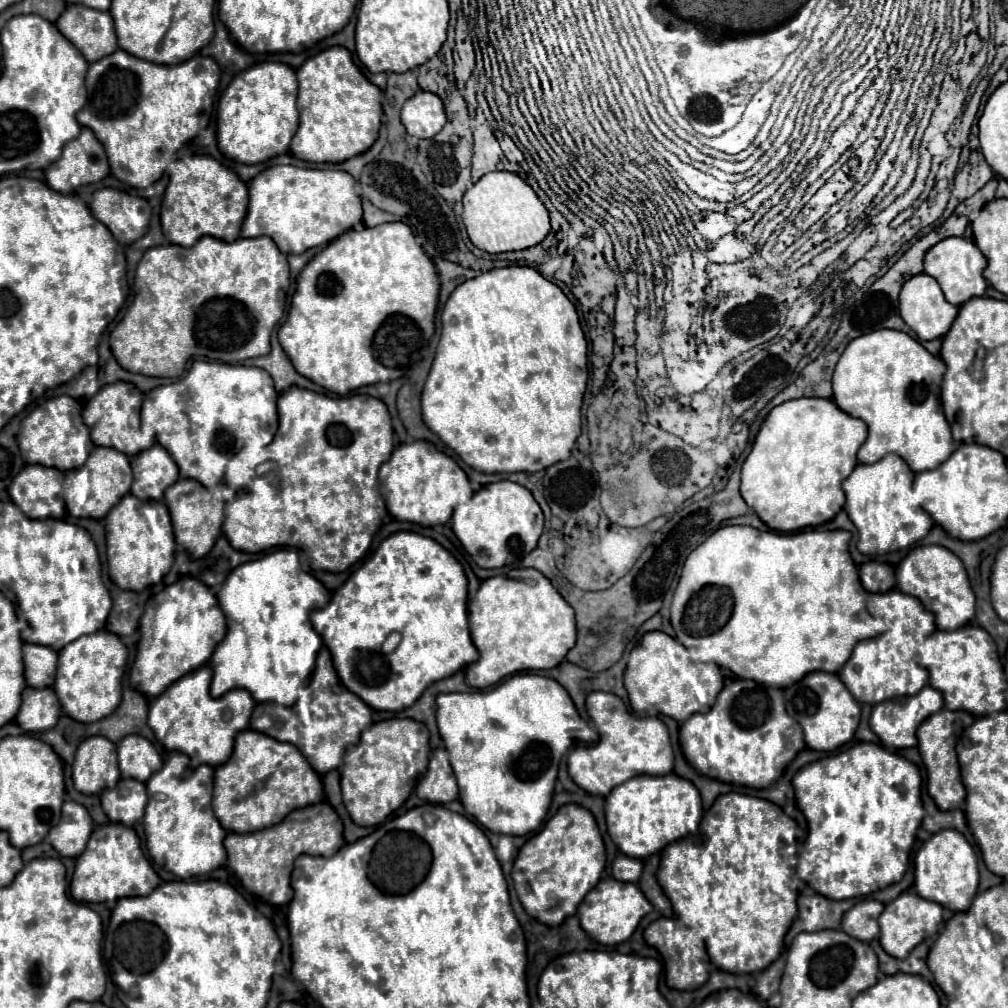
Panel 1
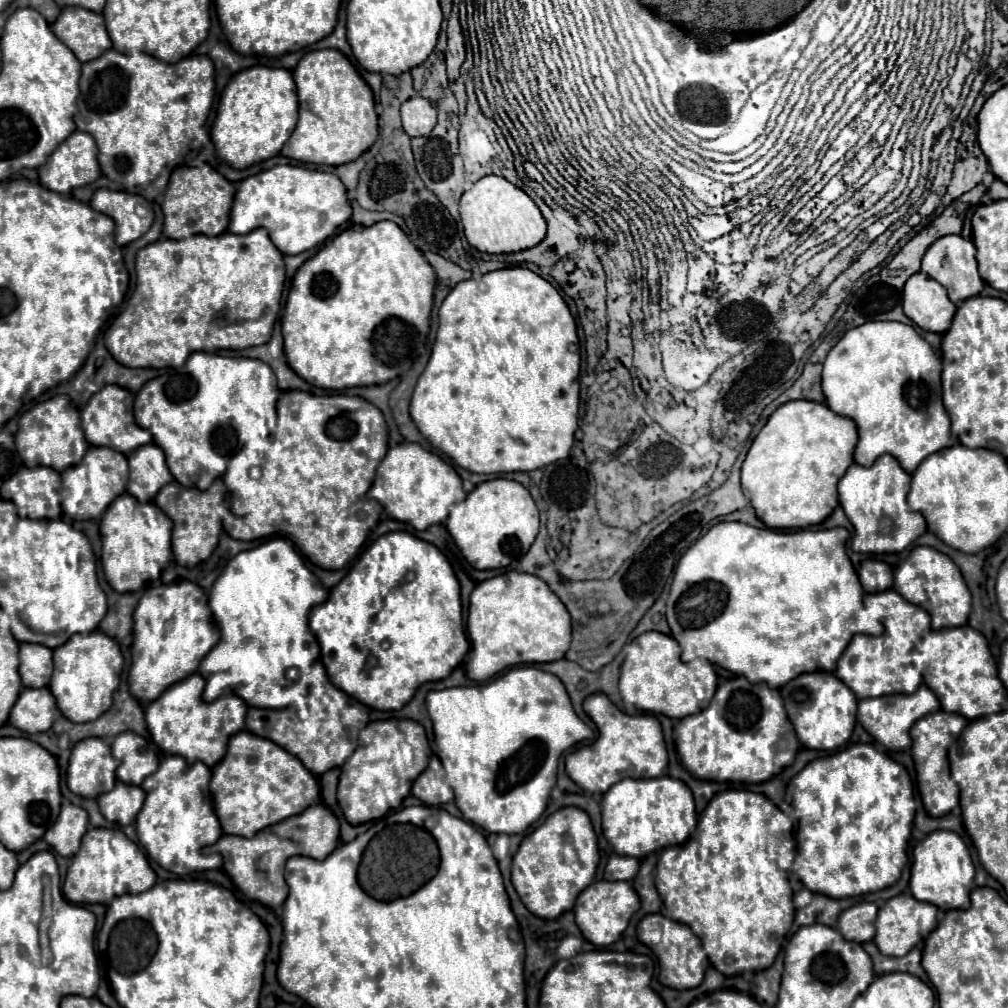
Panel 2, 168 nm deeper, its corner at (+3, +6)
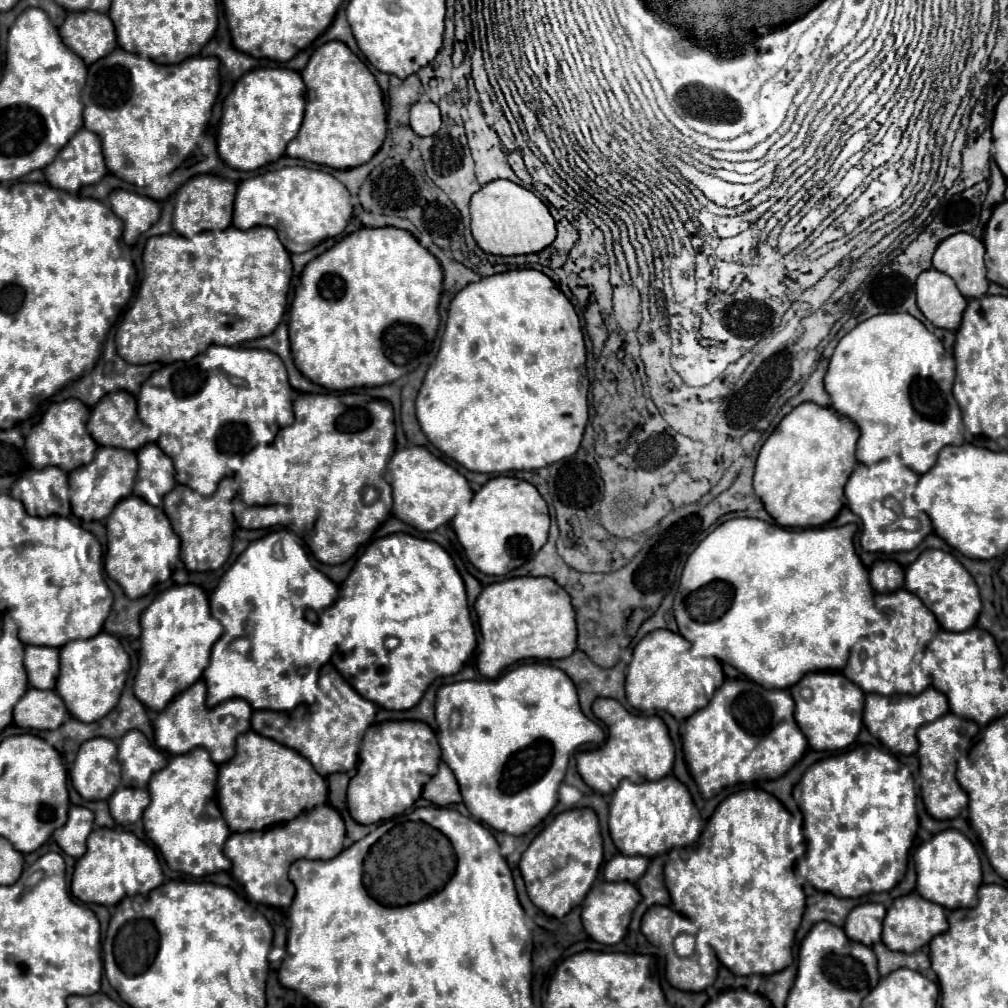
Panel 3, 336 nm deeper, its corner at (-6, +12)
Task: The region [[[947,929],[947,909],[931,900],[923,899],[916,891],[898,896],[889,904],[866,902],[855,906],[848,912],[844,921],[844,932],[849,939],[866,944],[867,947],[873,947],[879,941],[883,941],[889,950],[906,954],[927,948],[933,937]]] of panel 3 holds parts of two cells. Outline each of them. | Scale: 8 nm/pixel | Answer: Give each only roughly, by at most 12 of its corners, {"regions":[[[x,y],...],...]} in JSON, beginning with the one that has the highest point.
{"regions":[[[913,891],[887,904],[882,941],[912,954],[947,929],[947,909]],[[866,902],[848,912],[847,937],[867,947],[882,941],[887,904]]]}

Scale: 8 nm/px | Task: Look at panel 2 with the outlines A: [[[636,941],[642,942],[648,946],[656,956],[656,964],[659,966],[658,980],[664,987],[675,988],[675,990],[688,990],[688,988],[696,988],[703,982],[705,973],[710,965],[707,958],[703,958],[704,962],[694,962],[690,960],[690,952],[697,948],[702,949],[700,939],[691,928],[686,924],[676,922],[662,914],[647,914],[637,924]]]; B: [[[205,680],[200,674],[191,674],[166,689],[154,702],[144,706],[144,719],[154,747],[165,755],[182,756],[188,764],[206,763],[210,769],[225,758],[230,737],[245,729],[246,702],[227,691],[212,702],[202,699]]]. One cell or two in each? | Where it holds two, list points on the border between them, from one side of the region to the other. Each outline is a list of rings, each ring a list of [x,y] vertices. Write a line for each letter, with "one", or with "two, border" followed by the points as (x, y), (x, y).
A: one
B: one

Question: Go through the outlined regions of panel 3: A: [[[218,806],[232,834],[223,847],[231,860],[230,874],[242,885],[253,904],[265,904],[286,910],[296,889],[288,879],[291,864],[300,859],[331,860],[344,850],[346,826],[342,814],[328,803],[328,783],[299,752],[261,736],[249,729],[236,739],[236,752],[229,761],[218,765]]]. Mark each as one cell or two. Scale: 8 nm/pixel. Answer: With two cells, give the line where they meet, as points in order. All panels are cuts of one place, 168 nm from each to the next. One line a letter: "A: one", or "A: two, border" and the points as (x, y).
A: two, border (327, 803), (320, 803), (292, 819), (263, 829), (232, 833)

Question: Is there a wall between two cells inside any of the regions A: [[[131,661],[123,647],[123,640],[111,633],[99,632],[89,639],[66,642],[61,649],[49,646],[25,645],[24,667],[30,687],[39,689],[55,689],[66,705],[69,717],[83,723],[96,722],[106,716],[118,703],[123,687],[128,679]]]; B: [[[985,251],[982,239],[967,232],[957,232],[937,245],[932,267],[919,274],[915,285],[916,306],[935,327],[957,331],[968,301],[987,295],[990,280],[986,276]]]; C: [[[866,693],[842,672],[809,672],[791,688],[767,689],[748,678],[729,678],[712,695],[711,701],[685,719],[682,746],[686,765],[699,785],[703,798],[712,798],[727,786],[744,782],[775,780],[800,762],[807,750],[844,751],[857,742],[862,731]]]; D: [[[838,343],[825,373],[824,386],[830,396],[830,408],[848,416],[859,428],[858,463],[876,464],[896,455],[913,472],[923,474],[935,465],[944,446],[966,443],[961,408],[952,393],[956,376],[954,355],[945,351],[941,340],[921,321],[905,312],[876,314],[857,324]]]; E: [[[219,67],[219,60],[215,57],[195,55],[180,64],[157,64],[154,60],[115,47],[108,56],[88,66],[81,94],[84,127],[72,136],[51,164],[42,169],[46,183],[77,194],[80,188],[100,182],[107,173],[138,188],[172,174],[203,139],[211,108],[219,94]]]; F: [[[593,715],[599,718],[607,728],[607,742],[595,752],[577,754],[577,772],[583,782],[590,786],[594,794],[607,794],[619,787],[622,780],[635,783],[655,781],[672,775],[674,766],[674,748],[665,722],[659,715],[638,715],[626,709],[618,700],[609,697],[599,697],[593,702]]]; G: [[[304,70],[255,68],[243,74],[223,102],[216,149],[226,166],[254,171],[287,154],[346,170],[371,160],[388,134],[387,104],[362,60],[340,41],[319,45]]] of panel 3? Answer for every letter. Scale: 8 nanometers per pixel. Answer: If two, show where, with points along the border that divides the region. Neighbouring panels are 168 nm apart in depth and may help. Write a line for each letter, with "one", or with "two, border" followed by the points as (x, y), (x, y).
A: two, border (59, 649), (59, 671), (55, 681), (55, 688)
B: two, border (931, 267), (946, 273), (968, 300)
C: two, border (788, 689), (787, 691), (793, 700), (793, 719), (806, 738), (809, 747)
D: one
E: two, border (84, 127), (98, 137), (104, 164), (108, 172)
F: one
G: two, border (301, 73), (300, 76), (305, 86), (303, 118), (298, 132), (286, 145), (286, 153)

